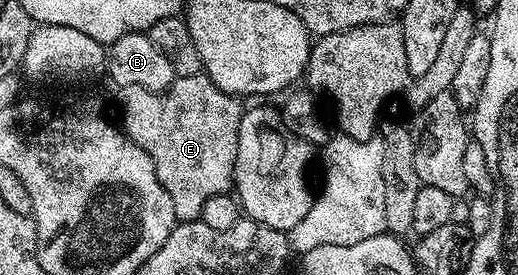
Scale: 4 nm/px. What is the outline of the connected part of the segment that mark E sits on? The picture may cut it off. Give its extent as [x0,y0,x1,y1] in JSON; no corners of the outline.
[120,74,245,221]

